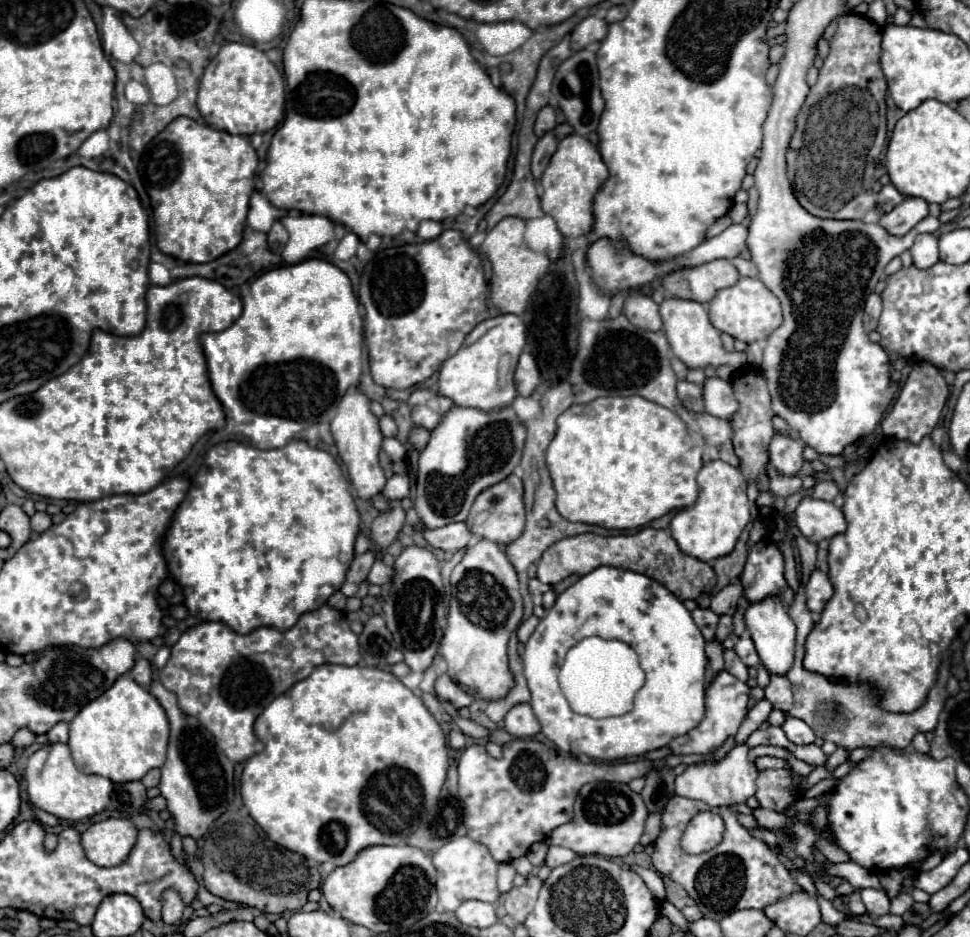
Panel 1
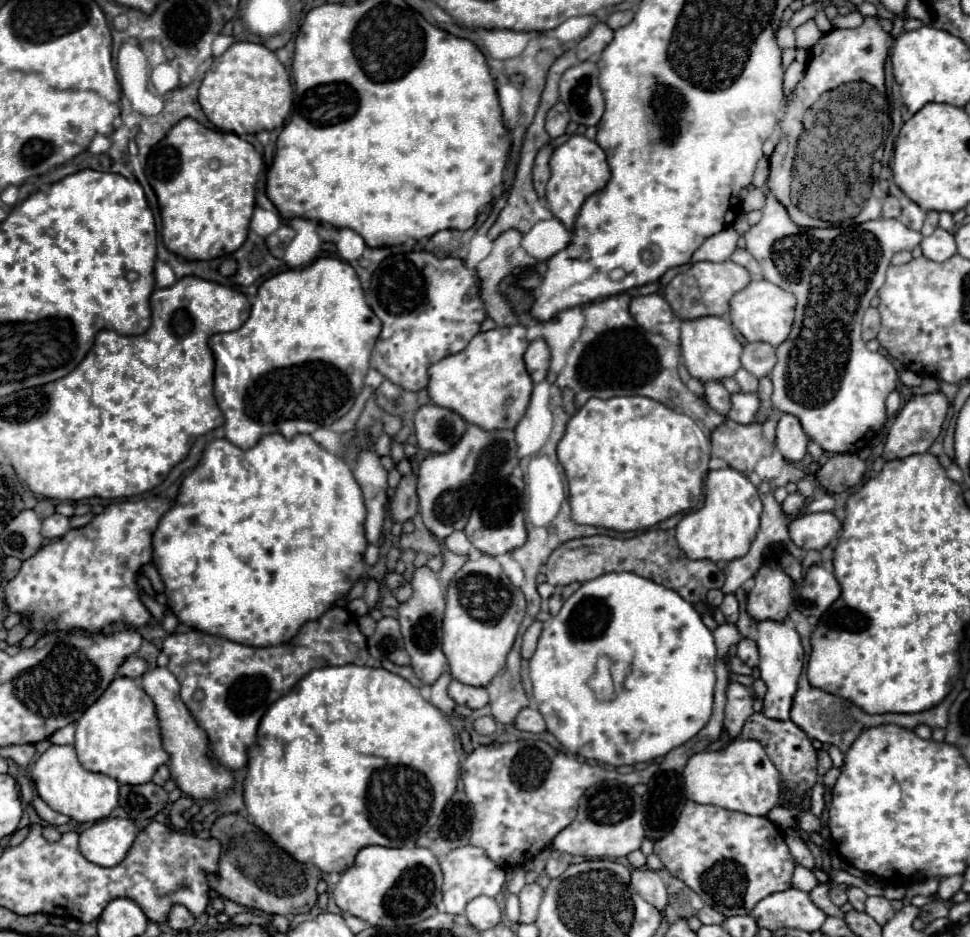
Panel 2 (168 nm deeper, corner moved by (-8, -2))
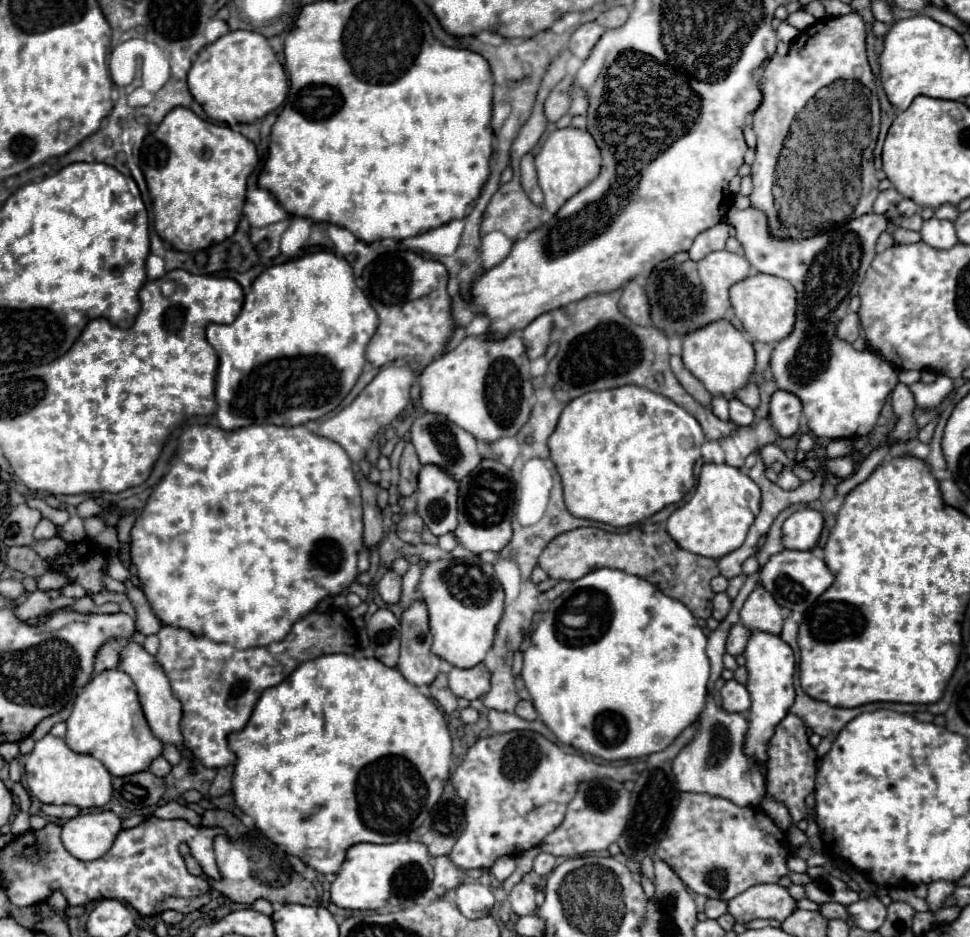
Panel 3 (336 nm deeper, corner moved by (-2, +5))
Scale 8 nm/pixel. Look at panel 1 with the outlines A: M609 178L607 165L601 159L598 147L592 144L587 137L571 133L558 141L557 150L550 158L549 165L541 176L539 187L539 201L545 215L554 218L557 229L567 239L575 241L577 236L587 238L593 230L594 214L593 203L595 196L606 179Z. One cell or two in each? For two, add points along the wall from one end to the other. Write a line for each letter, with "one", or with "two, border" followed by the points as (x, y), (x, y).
A: one

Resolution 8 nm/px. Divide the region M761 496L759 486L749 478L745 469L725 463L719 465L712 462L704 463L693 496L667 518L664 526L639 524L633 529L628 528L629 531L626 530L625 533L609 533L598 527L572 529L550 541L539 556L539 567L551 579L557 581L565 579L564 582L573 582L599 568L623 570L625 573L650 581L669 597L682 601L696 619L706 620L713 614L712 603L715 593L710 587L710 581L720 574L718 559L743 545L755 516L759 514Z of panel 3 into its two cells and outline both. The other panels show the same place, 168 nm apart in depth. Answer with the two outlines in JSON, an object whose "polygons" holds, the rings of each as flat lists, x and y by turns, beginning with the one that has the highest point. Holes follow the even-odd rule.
{"polygons":[[[704,463,701,467,699,477,696,482,695,492,687,503,678,507,678,509,667,518,664,527,671,539,689,553,709,557,718,560,738,547,743,545,747,538,747,533,754,522,755,516,759,514,761,504,761,490,755,481,749,478,745,469,739,469,731,465]],[[636,525,625,533,609,533,598,527,581,527,557,535,539,556,539,567,551,579,573,582,599,568,619,569,650,581,663,593,682,601,696,619,709,619,713,614,710,581,719,572,718,560,694,555,681,549,663,525]]]}

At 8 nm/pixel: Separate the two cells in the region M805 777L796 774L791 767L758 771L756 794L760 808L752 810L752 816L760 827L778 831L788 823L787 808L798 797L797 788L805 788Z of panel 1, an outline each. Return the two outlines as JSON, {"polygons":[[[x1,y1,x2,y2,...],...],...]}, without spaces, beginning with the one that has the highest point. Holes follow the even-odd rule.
{"polygons":[[[791,767,758,771,756,794,761,808,772,809,774,813,786,815,798,797,797,788,805,788,805,777,796,774]],[[755,808,752,810,752,816,760,827,776,832,788,823,788,817,786,815,774,813,772,809]]]}

